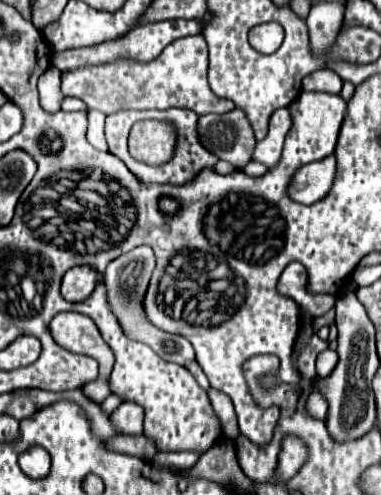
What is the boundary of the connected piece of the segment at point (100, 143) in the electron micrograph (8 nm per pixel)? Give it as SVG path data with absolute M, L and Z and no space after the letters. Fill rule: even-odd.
M88 110L88 142L98 150L108 150L106 138L104 138L104 114L98 110Z

